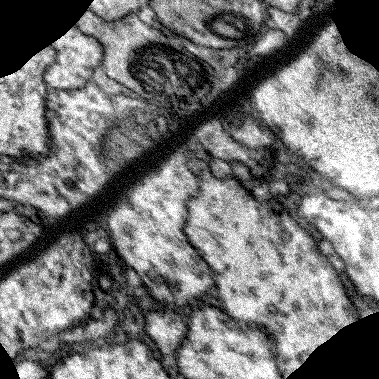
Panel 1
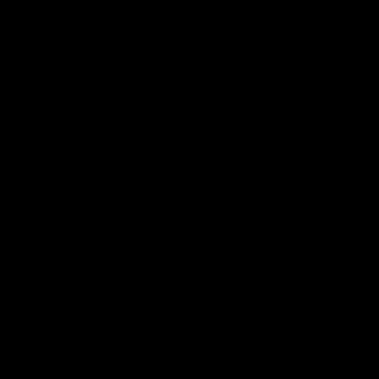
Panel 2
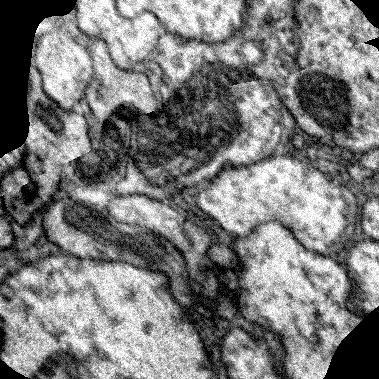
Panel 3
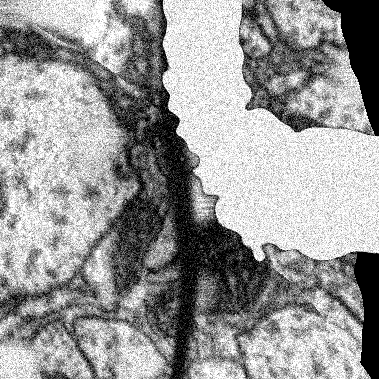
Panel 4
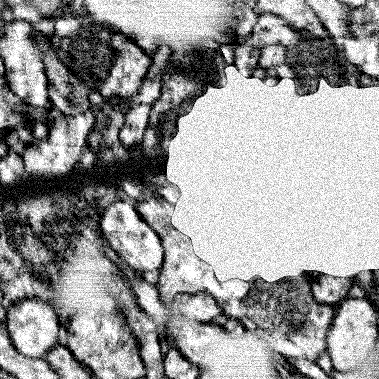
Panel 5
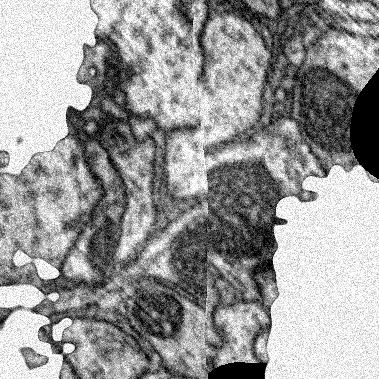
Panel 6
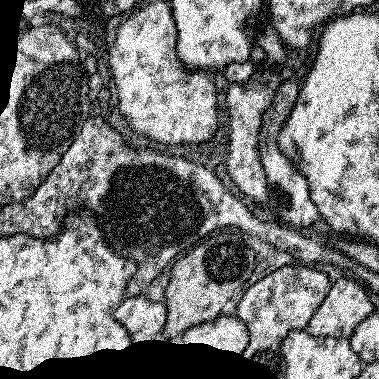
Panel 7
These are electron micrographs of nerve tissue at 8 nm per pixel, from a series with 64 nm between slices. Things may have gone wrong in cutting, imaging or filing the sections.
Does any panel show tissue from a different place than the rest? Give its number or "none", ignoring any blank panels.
5

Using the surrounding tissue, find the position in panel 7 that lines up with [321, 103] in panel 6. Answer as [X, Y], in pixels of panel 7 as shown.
[60, 102]

